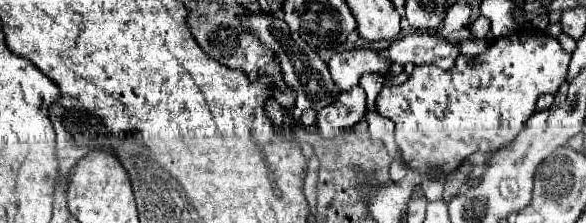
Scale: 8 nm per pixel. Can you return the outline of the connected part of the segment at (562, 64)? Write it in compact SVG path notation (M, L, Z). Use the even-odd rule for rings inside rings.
M520 31L520 33L512 33L512 37L498 37L484 53L476 55L476 57L466 57L466 55L460 55L454 63L454 67L450 71L444 71L436 65L418 65L414 67L414 71L408 75L408 81L402 83L402 85L392 85L392 87L384 87L378 95L378 113L382 117L388 117L396 123L396 143L402 151L402 157L404 161L408 163L410 169L422 173L422 175L448 175L452 171L458 169L458 165L468 157L472 155L474 151L496 151L500 147L504 147L506 143L512 141L512 137L516 137L516 133L520 133L520 129L524 127L524 121L528 121L528 117L534 113L534 105L536 105L536 99L542 95L542 93L556 93L558 87L564 83L566 75L568 75L568 63L570 63L570 53L566 53L560 43L550 37L546 31Z

